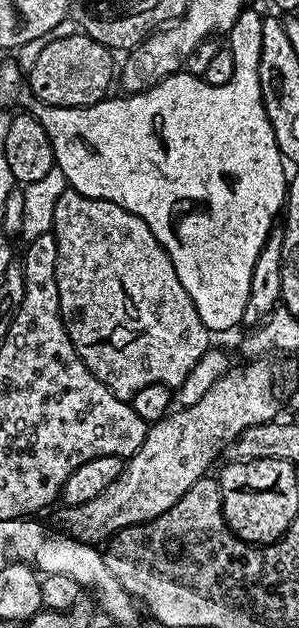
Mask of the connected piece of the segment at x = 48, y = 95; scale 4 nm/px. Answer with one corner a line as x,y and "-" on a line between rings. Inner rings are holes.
75,33
68,34
65,38
49,37
39,47
41,50
37,52
32,67
26,70
26,86
31,97
33,94
37,98
35,100
37,103
45,106
78,108
102,102
109,93
108,85
111,82
113,85
114,82
113,51
107,46
98,44
98,40
94,40
89,34

